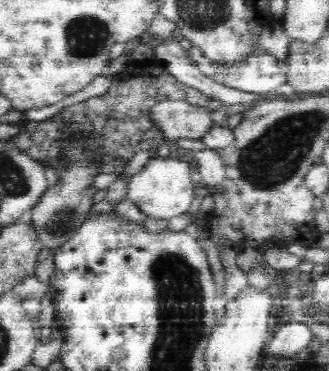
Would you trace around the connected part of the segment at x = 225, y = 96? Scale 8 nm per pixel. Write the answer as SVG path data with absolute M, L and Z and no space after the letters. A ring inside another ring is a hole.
M162 42L154 45L154 58L162 61L168 72L186 86L197 88L206 96L230 104L254 104L261 100L262 95L244 92L237 88L230 88L204 75L198 65L190 59L188 51L178 42Z

